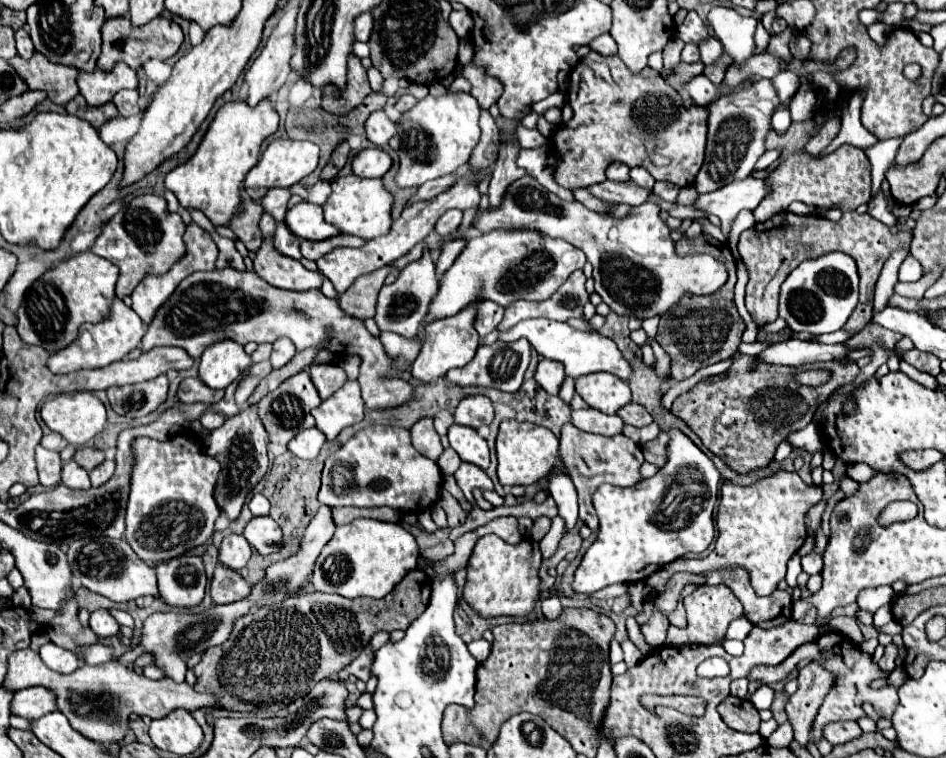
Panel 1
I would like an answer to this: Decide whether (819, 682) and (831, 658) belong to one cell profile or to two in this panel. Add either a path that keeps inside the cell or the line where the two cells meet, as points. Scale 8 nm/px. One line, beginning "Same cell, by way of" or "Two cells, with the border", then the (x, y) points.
Two cells, with the border (810, 660), (822, 663), (829, 671), (834, 673), (834, 685), (825, 697), (824, 703), (815, 717), (810, 730), (811, 739)

